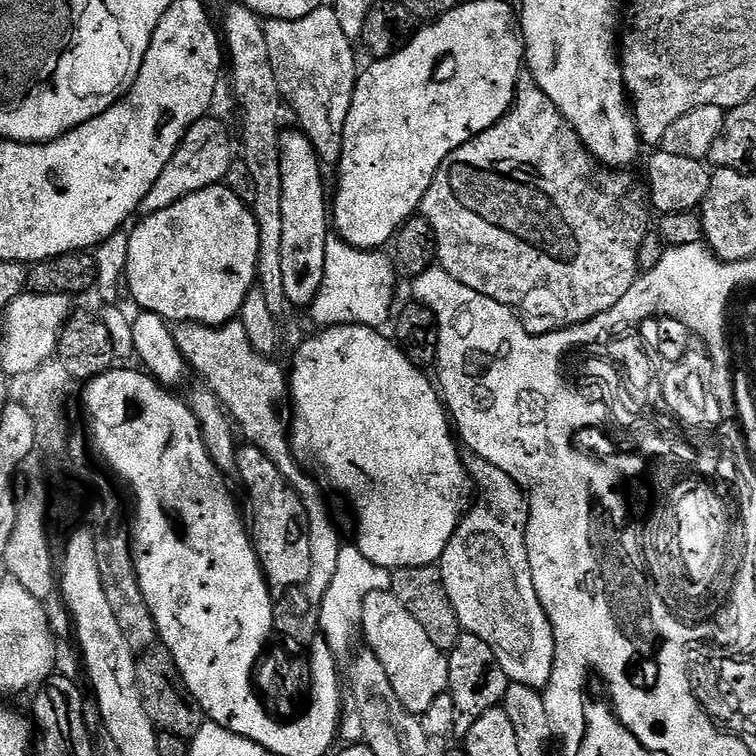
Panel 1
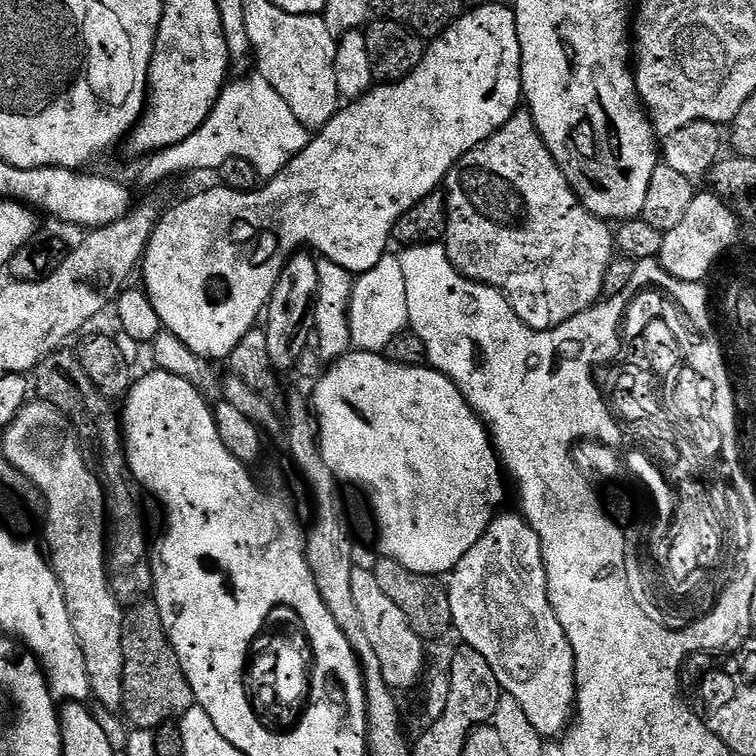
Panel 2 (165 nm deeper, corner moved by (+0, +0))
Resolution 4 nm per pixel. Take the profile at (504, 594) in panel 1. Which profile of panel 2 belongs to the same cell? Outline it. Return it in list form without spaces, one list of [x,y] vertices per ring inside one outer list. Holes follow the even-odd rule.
[[[507,512],[497,515],[482,538],[466,550],[466,558],[462,558],[447,577],[452,628],[467,647],[478,650],[478,654],[490,662],[490,670],[494,670],[501,689],[518,698],[518,706],[522,706],[534,730],[542,737],[556,738],[569,727],[576,707],[574,650],[548,601],[548,579],[540,539],[523,515]]]

